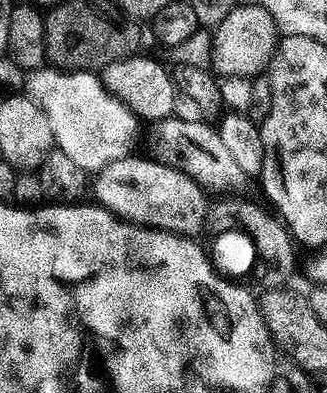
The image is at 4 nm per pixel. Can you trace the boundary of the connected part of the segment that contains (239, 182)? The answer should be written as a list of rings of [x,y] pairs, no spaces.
[[[171,116],[153,123],[149,130],[150,135],[146,138],[147,144],[150,145],[149,157],[184,172],[197,186],[202,187],[203,191],[211,195],[218,194],[214,196],[238,196],[248,185],[246,173],[235,164],[234,158],[226,151],[217,129],[211,123],[205,120],[180,120]]]

